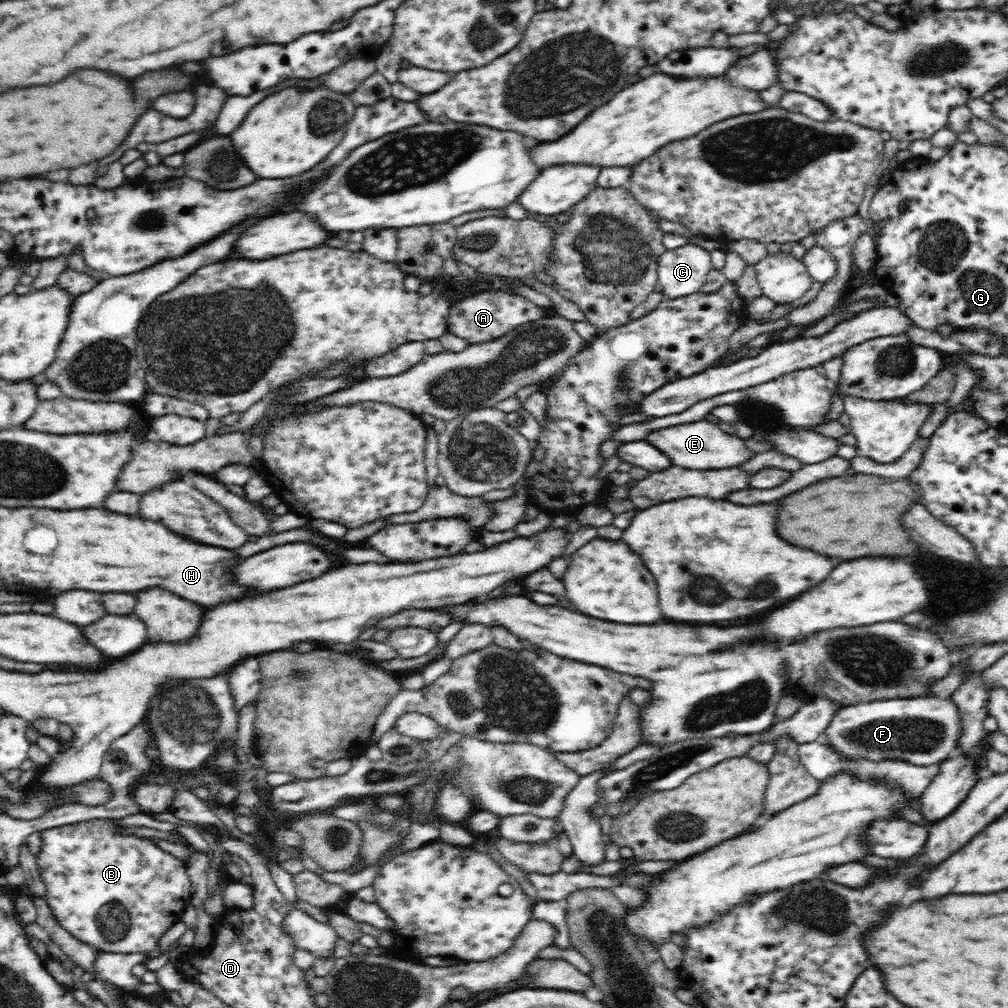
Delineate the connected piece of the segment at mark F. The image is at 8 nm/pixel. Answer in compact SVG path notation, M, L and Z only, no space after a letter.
M952 698L878 700L836 710L824 732L826 745L849 762L908 762L913 766L939 766L954 756L963 735L963 718Z

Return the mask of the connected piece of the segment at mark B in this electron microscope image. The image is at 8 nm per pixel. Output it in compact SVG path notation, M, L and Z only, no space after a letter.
M94 819L40 831L40 838L43 843L40 852L37 854L37 868L39 876L45 884L46 893L44 897L47 899L52 914L56 917L56 921L80 942L96 948L100 953L128 954L147 952L147 954L153 954L153 958L156 960L160 936L179 921L179 915L190 903L190 877L186 873L186 864L178 857L154 846L150 839L120 835L116 833L116 829L110 819Z

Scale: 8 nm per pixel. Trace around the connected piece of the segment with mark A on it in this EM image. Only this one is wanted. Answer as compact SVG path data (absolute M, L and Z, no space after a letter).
M487 290L471 297L464 297L451 306L447 318L447 332L455 334L469 344L477 345L503 337L510 333L511 329L527 325L529 322L543 320L553 314L554 311L550 308L539 307L512 291Z

